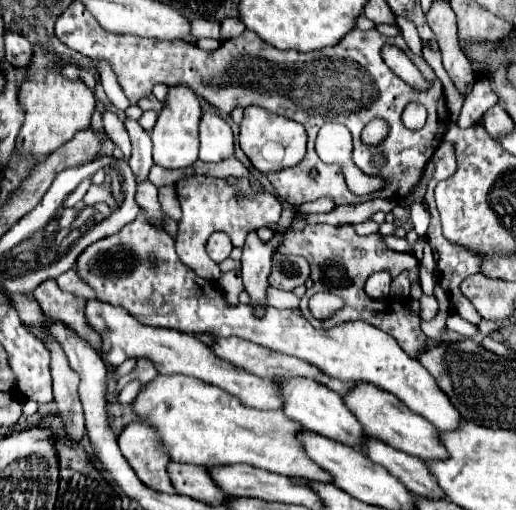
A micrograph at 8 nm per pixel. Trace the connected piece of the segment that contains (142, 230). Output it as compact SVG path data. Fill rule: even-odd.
M141 209L137 219L125 225L121 231L115 235L103 237L101 241L95 241L89 245L75 261L77 275L81 277L83 283L87 283L95 295L101 301L107 301L111 305L121 305L125 307L137 321L151 325L151 327L167 327L175 329L185 335L213 335L213 337L241 337L251 343L257 343L261 347L267 347L271 351L283 353L283 355L293 355L299 357L301 361L307 361L321 369L329 377L337 377L341 381L365 381L373 383L389 393L393 393L399 401L403 401L411 411L423 415L427 421L431 421L439 431L449 431L457 427L457 421L461 419L457 409L449 405L449 399L441 389L437 389L437 383L433 377L429 377L429 371L415 359L411 359L391 337L389 333L383 333L381 329L373 327L371 323L365 321L345 321L337 323L331 329L315 329L301 313L301 309L275 309L275 307L265 307L263 317L255 315L255 309L251 305L229 305L223 297L223 291L217 287L217 283L207 281L199 277L193 269L189 269L185 263L175 253L175 241L169 237L169 233L163 227L151 225L147 221L147 213Z

